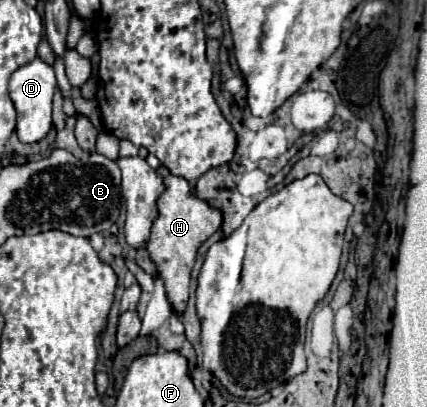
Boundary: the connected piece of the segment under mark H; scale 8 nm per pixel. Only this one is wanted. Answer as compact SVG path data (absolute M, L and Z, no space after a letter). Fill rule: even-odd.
M165 165L157 167L157 173L163 177L165 191L157 199L157 219L151 227L151 237L147 241L149 259L157 267L157 275L163 281L167 301L171 303L175 313L185 311L189 299L189 277L197 259L197 249L203 241L207 241L223 223L221 211L207 201L195 195L195 189L187 179L171 175Z

